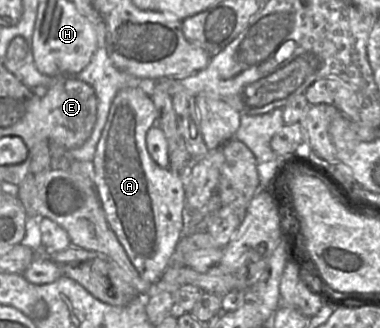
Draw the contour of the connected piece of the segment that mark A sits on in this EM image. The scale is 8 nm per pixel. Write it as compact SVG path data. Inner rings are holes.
M135 87L120 90L112 101L92 159L95 170L94 182L109 228L140 277L150 284L155 283L167 269L183 237L187 216L183 176L174 173L168 167L159 166L147 149L146 135L149 129L156 124L156 119L157 111L146 88Z

